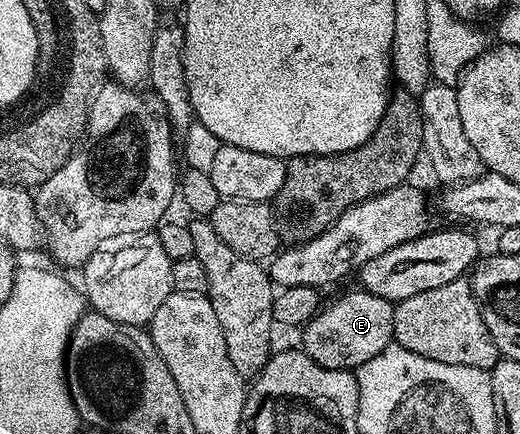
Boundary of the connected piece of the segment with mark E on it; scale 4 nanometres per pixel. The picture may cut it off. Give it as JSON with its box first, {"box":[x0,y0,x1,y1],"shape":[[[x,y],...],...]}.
{"box":[301,287,394,371],"shape":[[[359,287],[353,293],[344,293],[333,305],[328,304],[308,321],[303,328],[301,346],[319,366],[355,371],[366,359],[382,355],[394,341],[393,302],[382,295],[370,295]]]}

